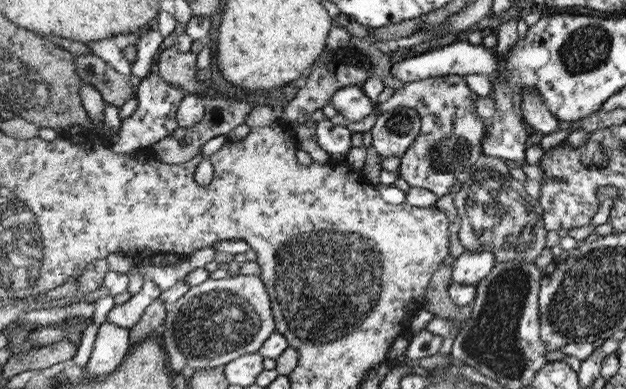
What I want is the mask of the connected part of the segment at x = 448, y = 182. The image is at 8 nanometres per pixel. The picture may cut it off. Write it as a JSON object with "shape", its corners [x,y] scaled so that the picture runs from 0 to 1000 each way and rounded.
{"shape":[[[709,190],[650,211],[607,267],[604,298],[617,283],[637,275],[663,278],[671,293],[669,350],[637,404],[637,460],[652,483],[682,486],[703,512],[719,499],[728,463],[756,447],[760,416],[770,406],[770,360],[776,337],[776,311],[757,283],[762,249],[746,224],[743,195]]]}

